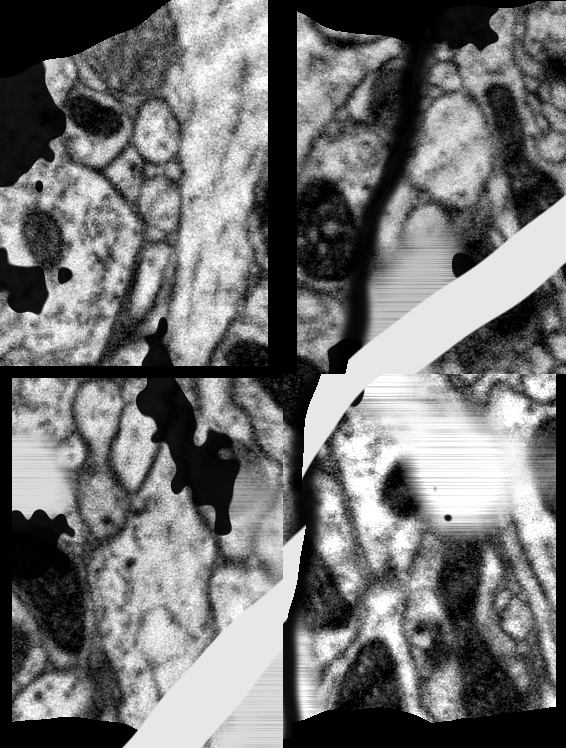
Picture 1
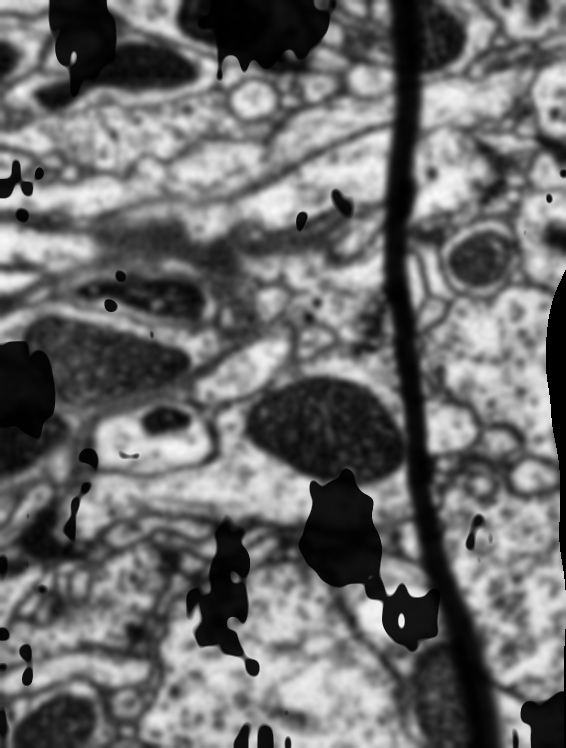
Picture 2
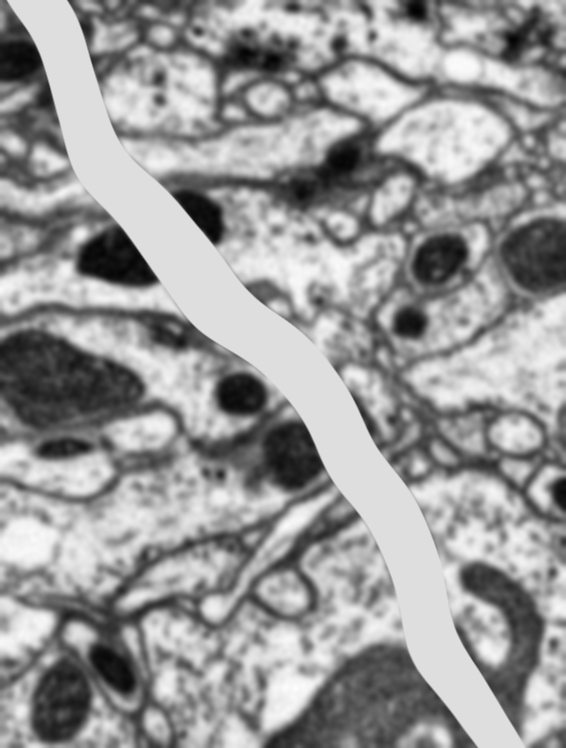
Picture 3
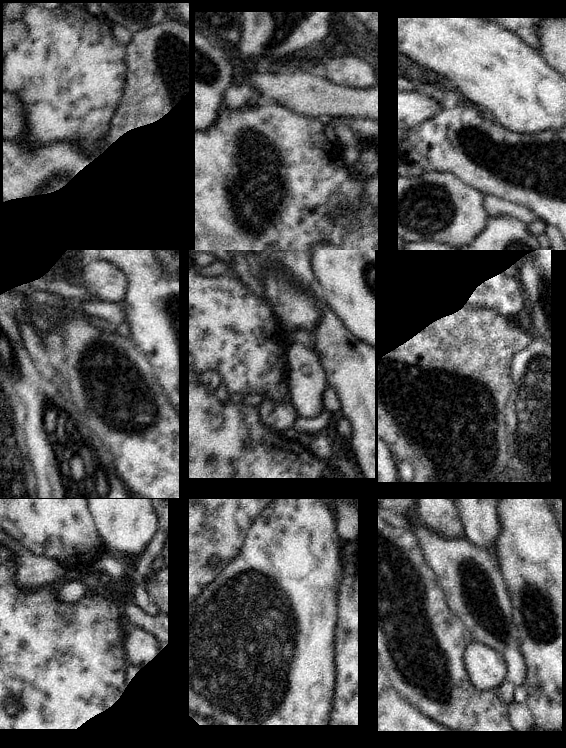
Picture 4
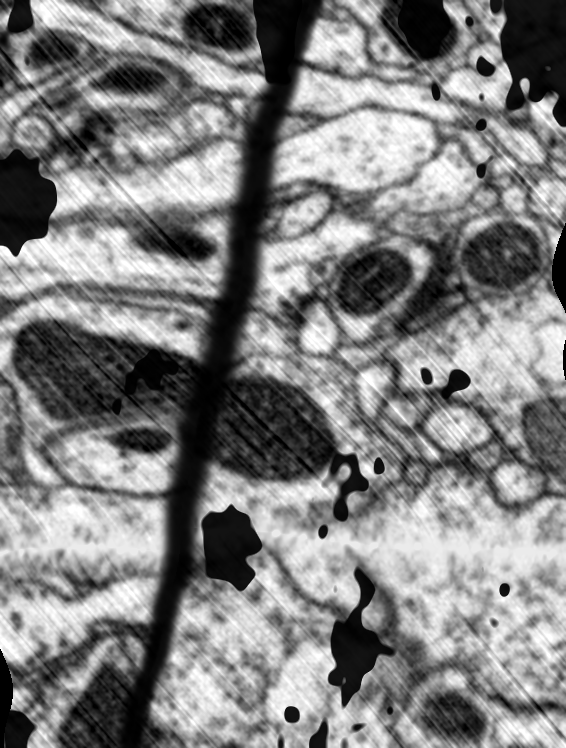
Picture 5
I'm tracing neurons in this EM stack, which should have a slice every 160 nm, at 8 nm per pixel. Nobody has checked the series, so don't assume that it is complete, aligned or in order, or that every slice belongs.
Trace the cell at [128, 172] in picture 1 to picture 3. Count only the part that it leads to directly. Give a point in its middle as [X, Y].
[518, 471]

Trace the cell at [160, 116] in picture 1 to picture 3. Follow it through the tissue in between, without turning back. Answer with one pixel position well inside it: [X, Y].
[516, 435]

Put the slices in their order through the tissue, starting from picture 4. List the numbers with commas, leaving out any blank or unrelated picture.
4, 2, 5, 3, 1

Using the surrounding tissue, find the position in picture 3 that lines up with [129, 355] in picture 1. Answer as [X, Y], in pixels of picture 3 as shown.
[286, 536]

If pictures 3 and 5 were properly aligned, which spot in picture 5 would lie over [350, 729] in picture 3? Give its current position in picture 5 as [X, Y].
[376, 706]

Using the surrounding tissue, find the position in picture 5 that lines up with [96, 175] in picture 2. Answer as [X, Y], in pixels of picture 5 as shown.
[87, 182]

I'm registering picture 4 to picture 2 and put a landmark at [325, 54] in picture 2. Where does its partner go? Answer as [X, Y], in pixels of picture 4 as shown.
[556, 701]

